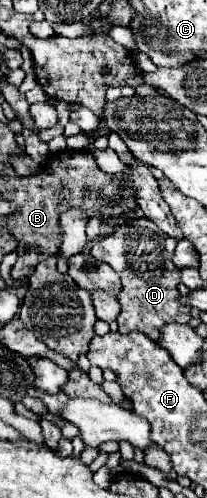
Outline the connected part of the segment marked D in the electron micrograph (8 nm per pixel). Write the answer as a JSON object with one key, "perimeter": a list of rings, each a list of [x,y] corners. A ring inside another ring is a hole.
{"perimeter":[[[147,218],[133,220],[131,224],[123,224],[115,228],[111,236],[93,242],[91,256],[95,256],[95,260],[103,264],[109,264],[121,278],[123,290],[117,294],[117,300],[121,304],[121,312],[117,316],[121,334],[139,330],[151,340],[157,340],[159,328],[163,324],[169,322],[187,324],[191,320],[189,314],[191,308],[179,304],[177,300],[179,298],[177,284],[181,282],[181,272],[171,262],[175,246],[177,240],[171,240],[161,228],[157,228]]]}

